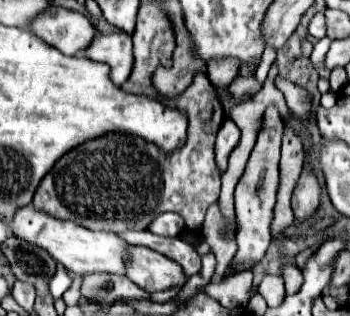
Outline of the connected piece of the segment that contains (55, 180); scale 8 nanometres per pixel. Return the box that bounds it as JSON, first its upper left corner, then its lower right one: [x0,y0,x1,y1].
[34,73,224,231]

